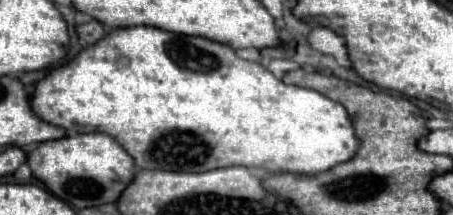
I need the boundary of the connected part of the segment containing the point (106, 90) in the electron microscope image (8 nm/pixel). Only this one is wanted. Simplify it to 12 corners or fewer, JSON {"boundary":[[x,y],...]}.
{"boundary":[[76,26],[32,110],[138,168],[318,174],[340,102],[220,42]]}

